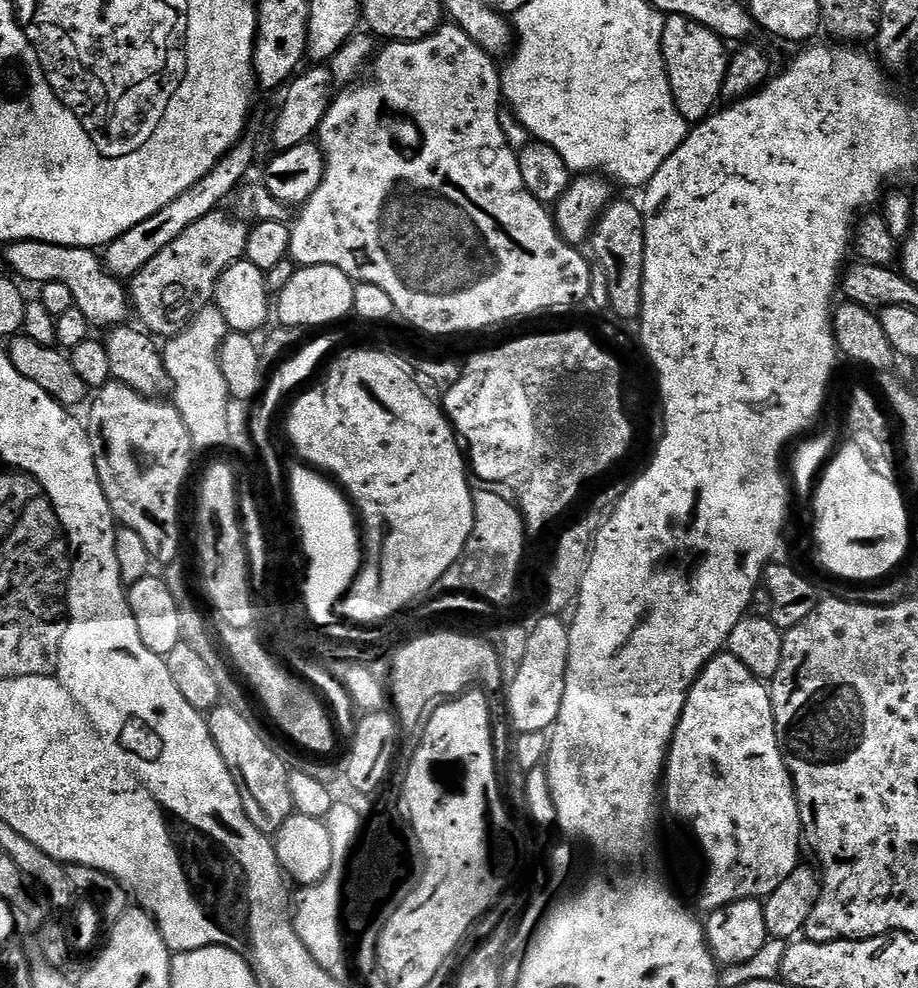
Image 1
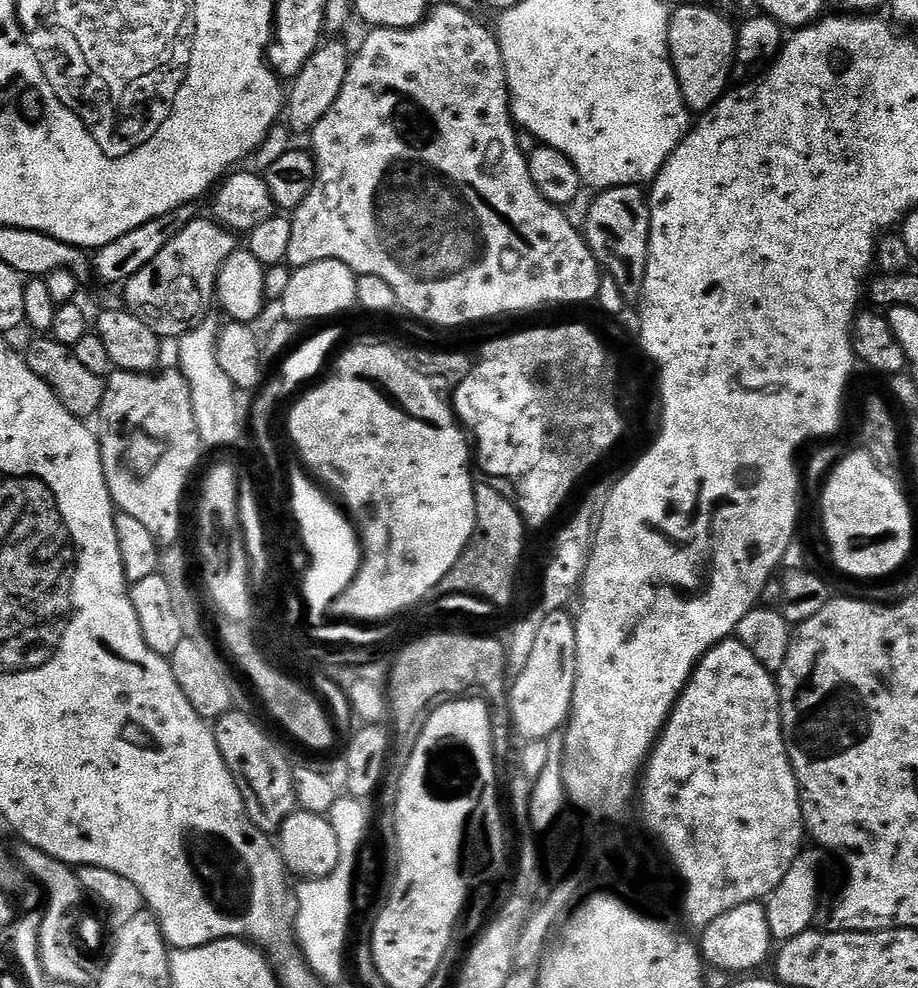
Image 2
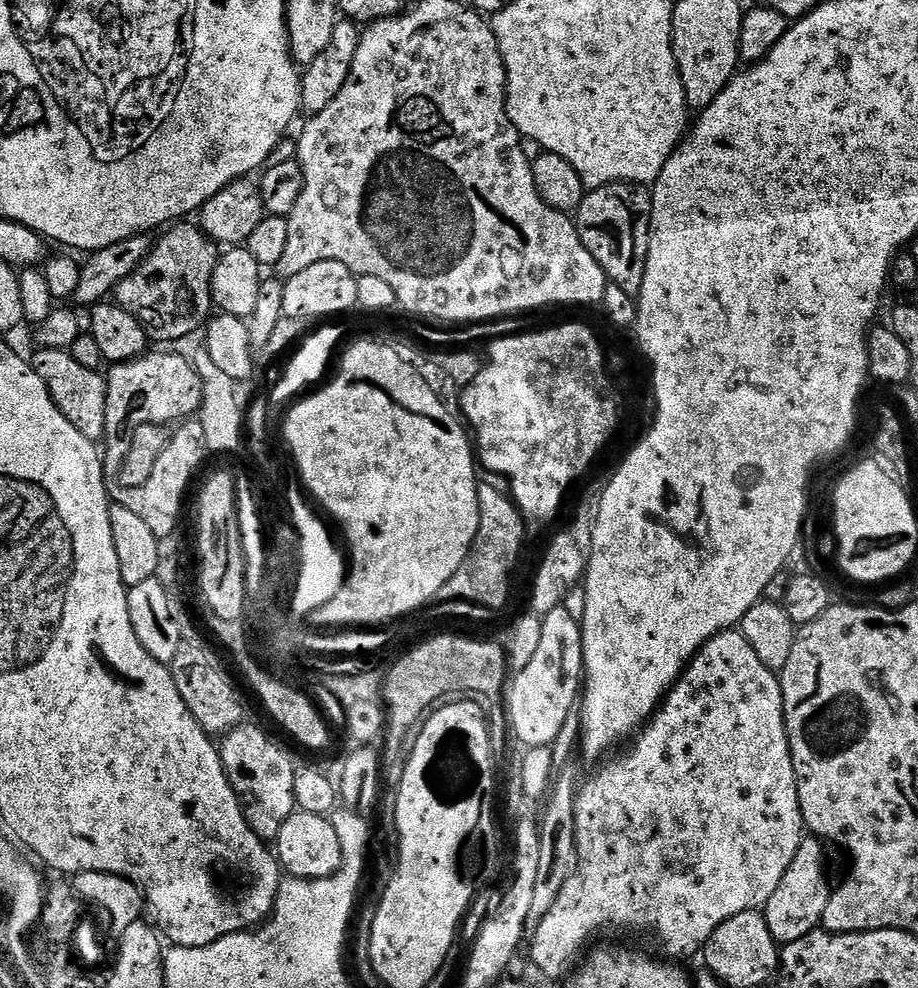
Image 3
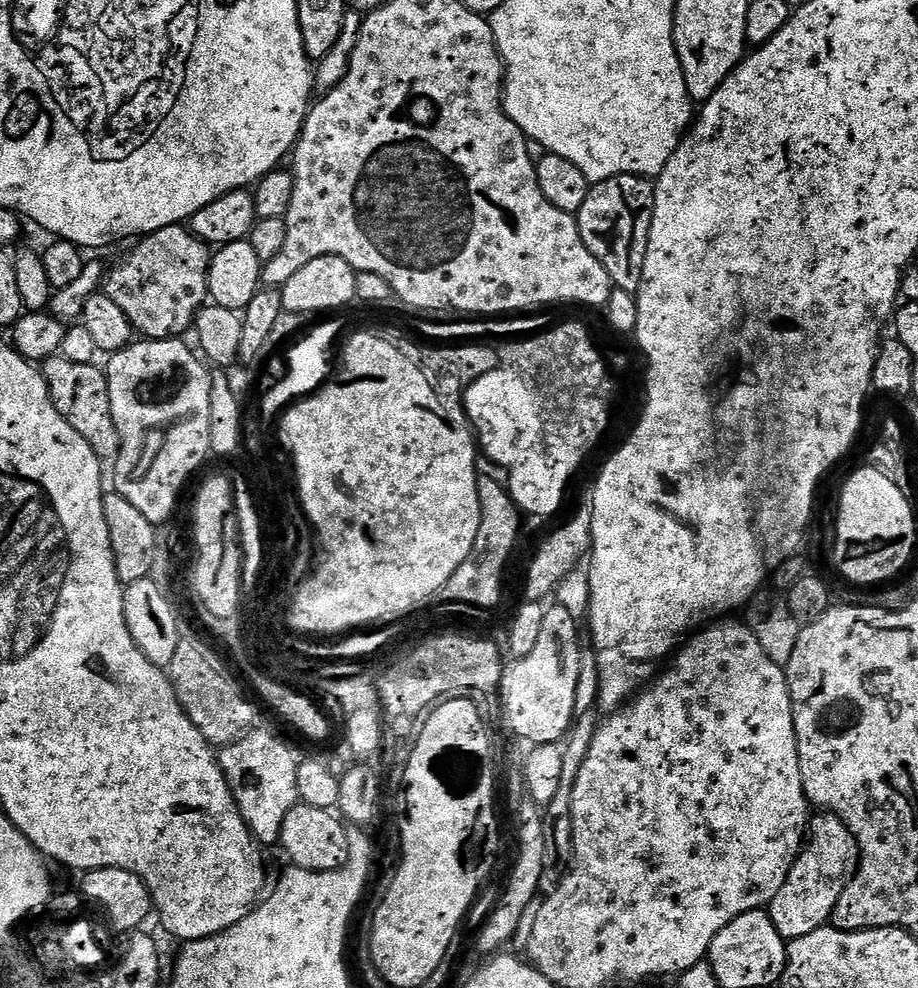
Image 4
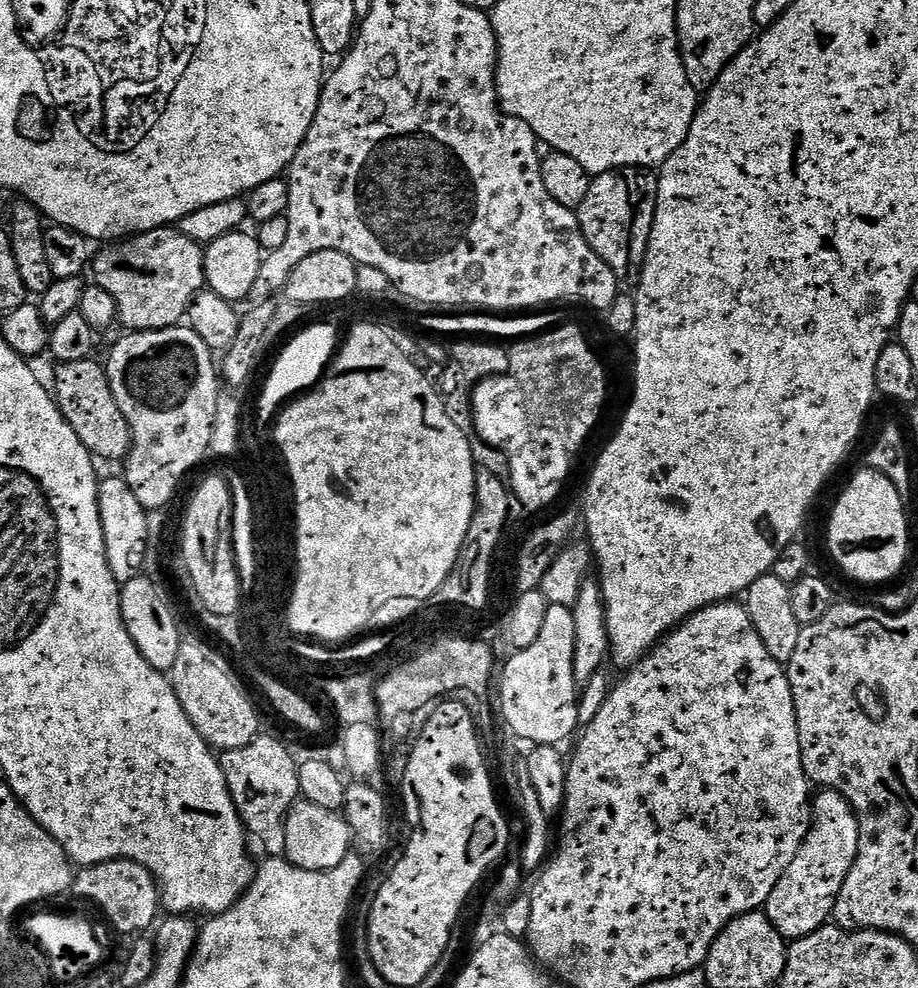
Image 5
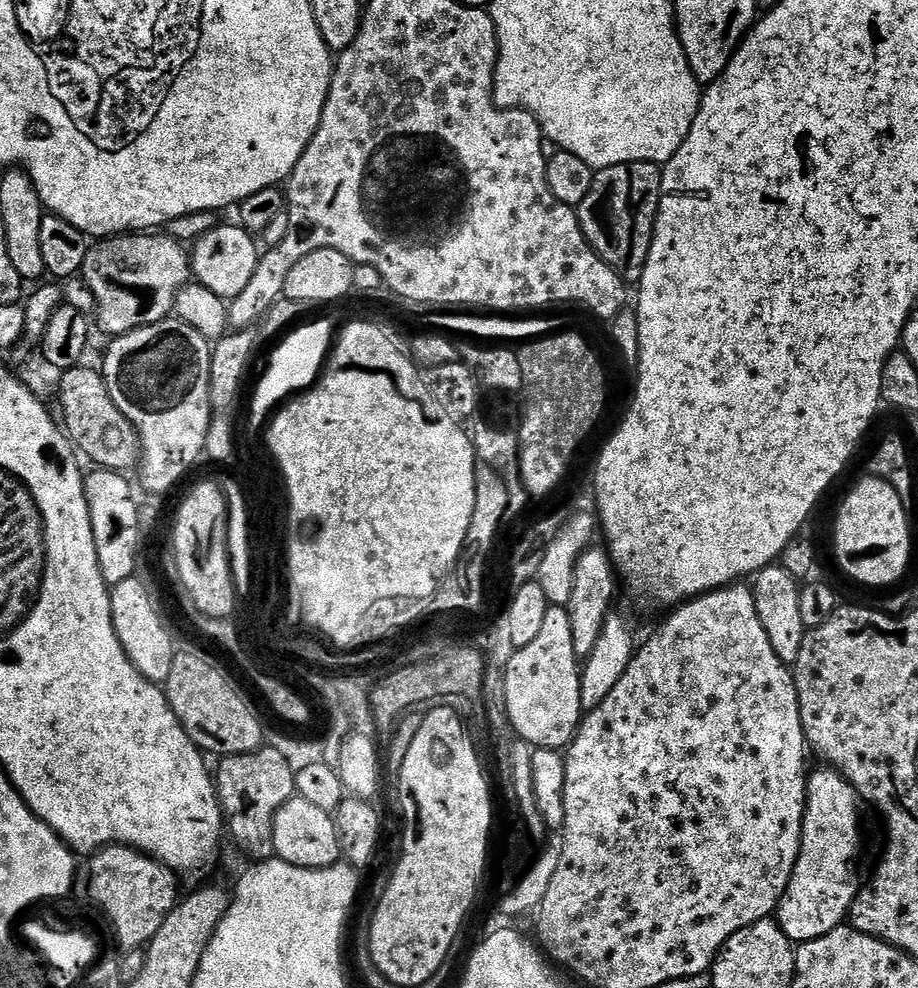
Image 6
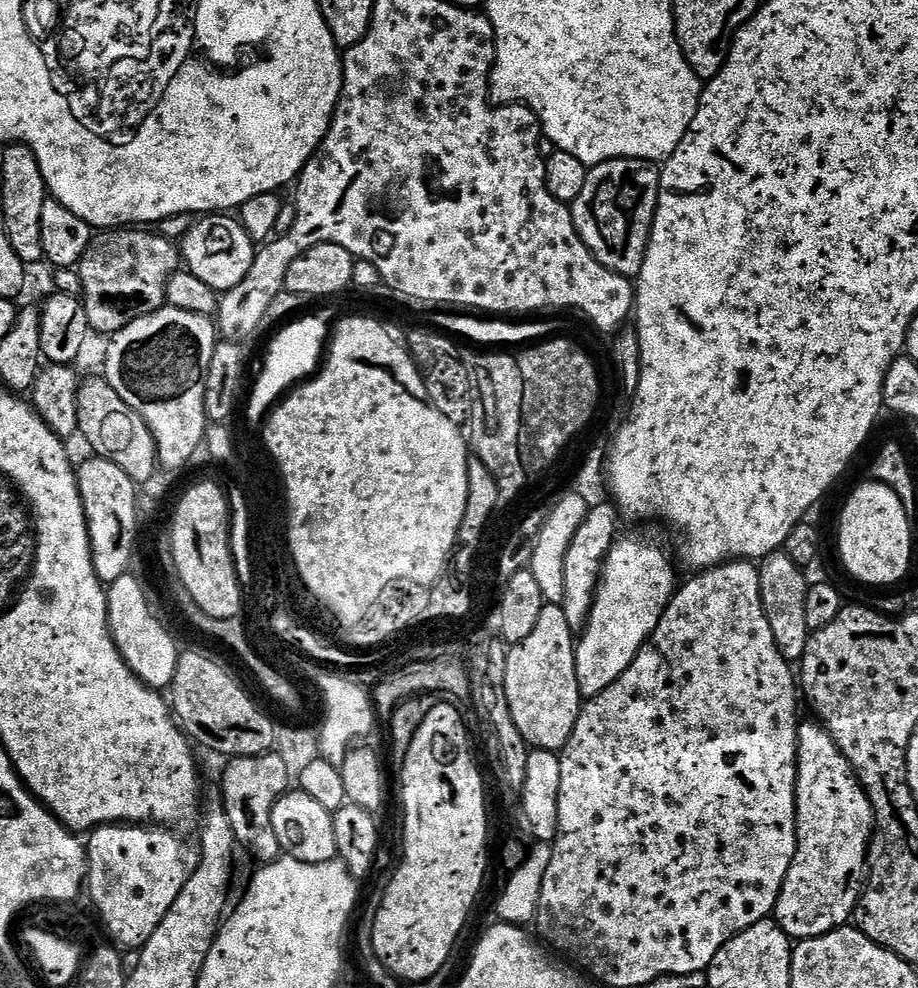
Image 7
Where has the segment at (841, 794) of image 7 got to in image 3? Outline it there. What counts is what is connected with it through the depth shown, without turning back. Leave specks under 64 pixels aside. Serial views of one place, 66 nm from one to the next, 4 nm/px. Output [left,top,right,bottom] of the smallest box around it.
[762,838,834,945]

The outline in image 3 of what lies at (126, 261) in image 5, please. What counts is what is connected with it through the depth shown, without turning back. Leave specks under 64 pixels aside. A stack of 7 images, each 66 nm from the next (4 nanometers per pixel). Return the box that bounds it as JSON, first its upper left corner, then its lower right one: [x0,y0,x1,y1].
[114,222,218,341]

